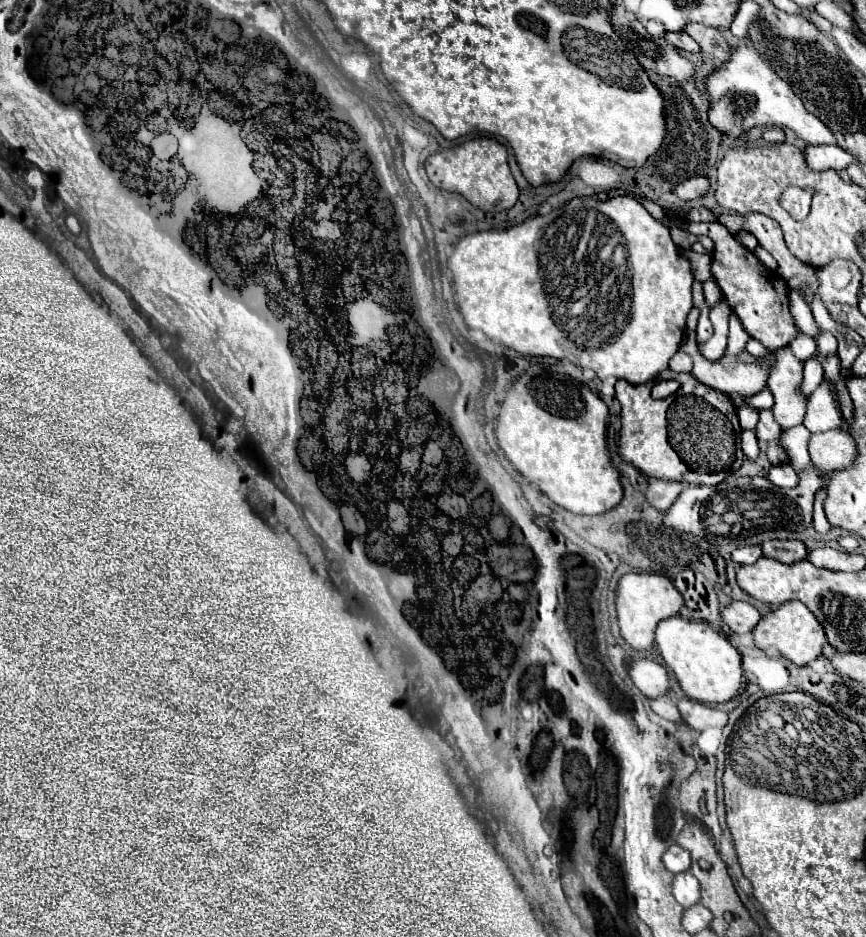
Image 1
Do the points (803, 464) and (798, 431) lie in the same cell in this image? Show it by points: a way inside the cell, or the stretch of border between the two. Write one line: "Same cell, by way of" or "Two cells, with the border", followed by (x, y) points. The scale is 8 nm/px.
Same cell, by way of (795, 448)

